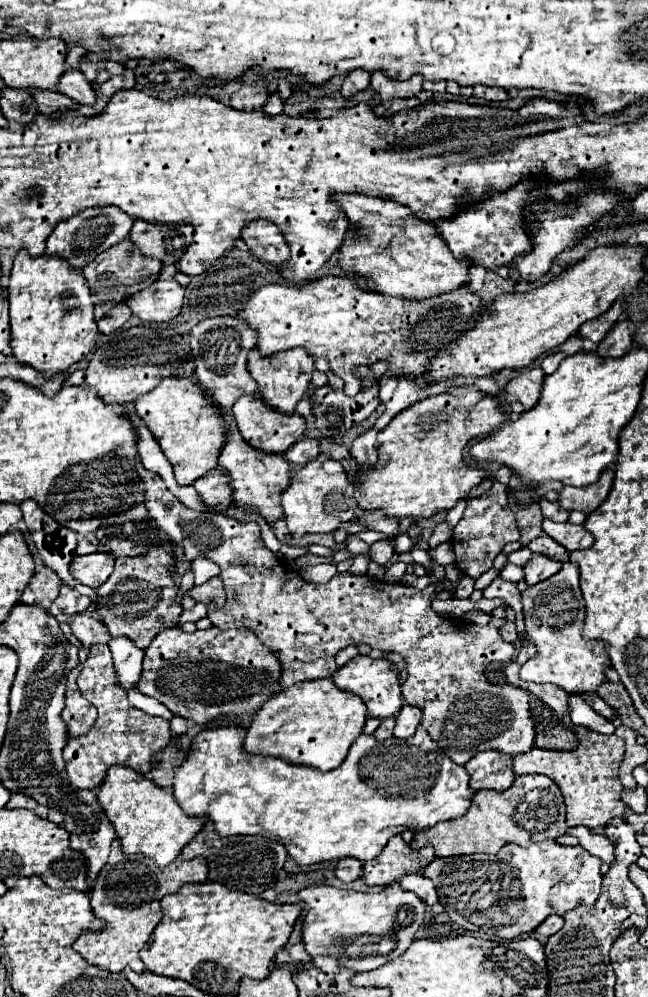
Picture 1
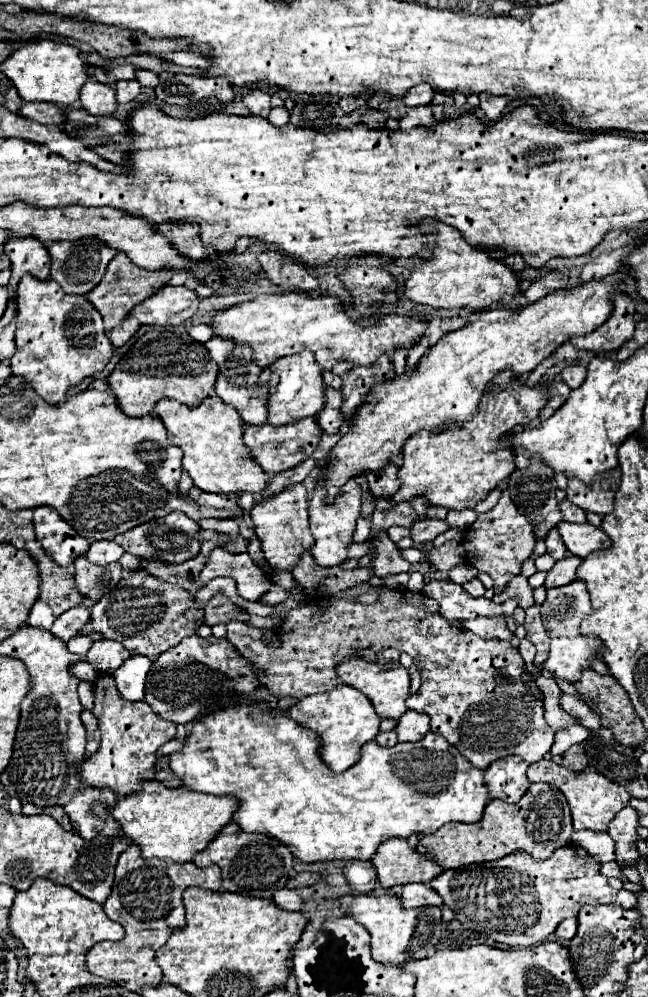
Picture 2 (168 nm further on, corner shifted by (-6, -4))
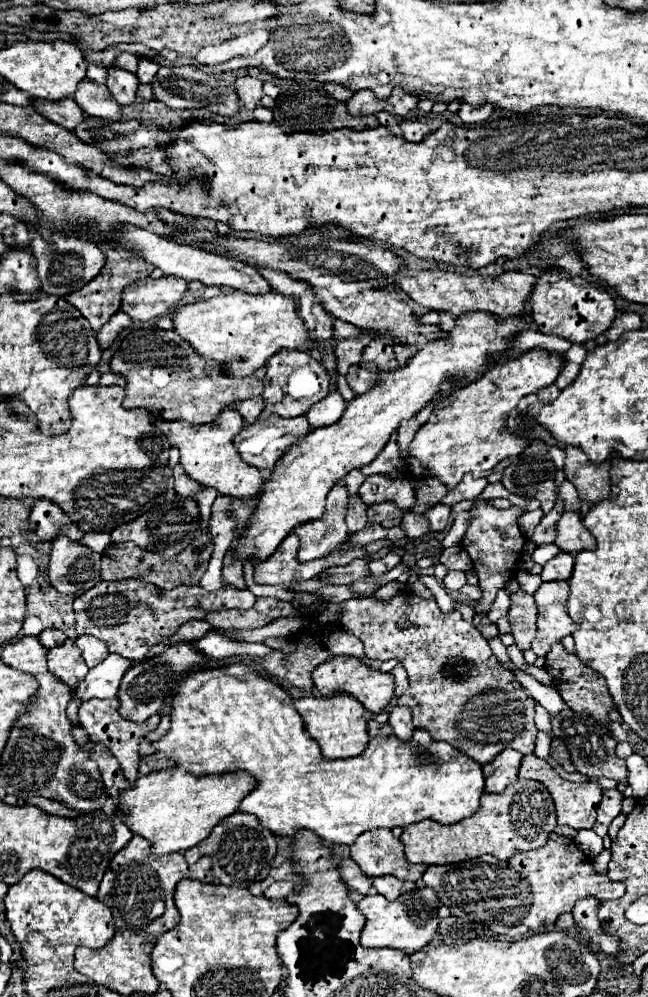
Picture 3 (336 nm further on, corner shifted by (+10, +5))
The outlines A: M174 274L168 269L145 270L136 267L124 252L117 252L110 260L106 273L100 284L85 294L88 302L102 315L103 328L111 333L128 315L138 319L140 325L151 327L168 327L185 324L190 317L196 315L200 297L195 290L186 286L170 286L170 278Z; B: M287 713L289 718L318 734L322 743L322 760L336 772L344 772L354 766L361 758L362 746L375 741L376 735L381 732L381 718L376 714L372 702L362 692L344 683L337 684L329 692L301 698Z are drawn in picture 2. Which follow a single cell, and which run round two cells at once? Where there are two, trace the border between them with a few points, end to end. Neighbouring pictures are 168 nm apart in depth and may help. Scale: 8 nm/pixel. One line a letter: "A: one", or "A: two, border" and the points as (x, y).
A: two, border (168, 285), (160, 287), (142, 299), (131, 310), (131, 314)
B: one

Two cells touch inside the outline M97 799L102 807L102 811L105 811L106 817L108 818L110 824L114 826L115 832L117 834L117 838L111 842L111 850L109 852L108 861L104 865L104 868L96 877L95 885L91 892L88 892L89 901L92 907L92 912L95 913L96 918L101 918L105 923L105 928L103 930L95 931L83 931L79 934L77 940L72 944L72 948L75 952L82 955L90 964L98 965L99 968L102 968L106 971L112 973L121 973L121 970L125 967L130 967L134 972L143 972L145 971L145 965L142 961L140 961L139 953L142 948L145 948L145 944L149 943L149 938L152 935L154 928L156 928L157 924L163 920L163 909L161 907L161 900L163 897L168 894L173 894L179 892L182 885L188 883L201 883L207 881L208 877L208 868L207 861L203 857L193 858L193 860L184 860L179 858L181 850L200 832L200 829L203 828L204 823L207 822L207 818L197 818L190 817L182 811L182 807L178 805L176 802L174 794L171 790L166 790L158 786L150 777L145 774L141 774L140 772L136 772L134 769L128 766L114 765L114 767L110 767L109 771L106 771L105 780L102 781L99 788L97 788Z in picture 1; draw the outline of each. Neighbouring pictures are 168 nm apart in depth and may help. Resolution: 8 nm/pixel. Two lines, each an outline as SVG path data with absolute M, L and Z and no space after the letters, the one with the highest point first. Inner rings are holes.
M114 765L106 771L105 780L97 788L97 799L110 824L115 828L124 854L151 858L156 865L161 867L168 866L174 859L179 858L184 846L200 832L204 823L207 822L207 818L187 816L176 802L171 790L158 786L150 777L128 766Z
M119 838L111 842L108 861L104 868L96 877L95 885L91 892L88 892L92 912L96 918L101 918L105 923L103 930L83 931L77 940L72 944L75 952L82 955L90 964L98 965L106 971L121 973L125 967L130 967L134 972L145 971L145 965L140 961L139 953L145 944L149 943L154 928L163 920L163 909L161 900L168 894L179 892L182 885L188 883L201 883L207 881L208 868L207 861L203 857L193 858L193 860L174 859L168 866L158 866L151 858L140 858L140 856L124 854Z

